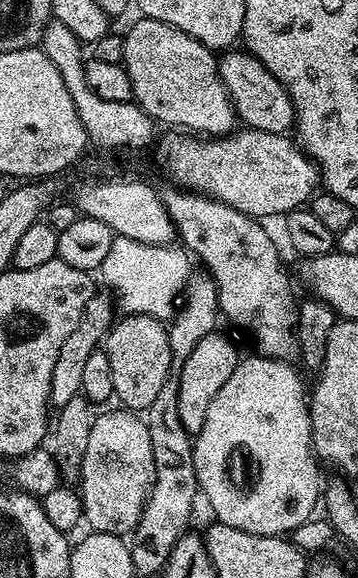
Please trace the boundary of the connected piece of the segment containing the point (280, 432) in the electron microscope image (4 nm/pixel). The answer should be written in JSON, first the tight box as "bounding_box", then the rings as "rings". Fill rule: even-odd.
{"bounding_box":[193,356,321,537],"rings":[[[244,356],[240,360],[237,371],[229,375],[225,387],[221,387],[213,403],[209,403],[205,424],[193,437],[193,467],[197,471],[202,500],[207,500],[208,507],[215,512],[214,520],[218,524],[237,527],[237,531],[249,531],[249,535],[283,537],[301,527],[301,523],[312,520],[321,501],[321,465],[311,444],[309,397],[305,389],[303,393],[303,381],[294,369],[294,364],[275,361],[271,357],[250,356]],[[234,449],[244,449],[255,464],[255,482],[248,493],[242,493],[238,489],[239,485],[231,475],[229,466],[233,461],[231,452]]]}

